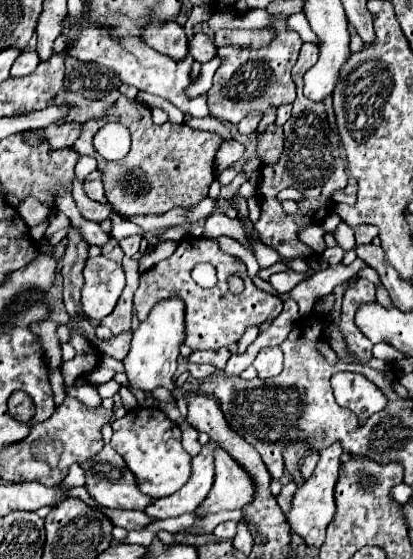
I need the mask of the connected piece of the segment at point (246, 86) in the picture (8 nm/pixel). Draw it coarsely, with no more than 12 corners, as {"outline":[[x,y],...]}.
{"outline":[[278,21],[258,49],[218,49],[210,115],[294,103],[302,39]]}

